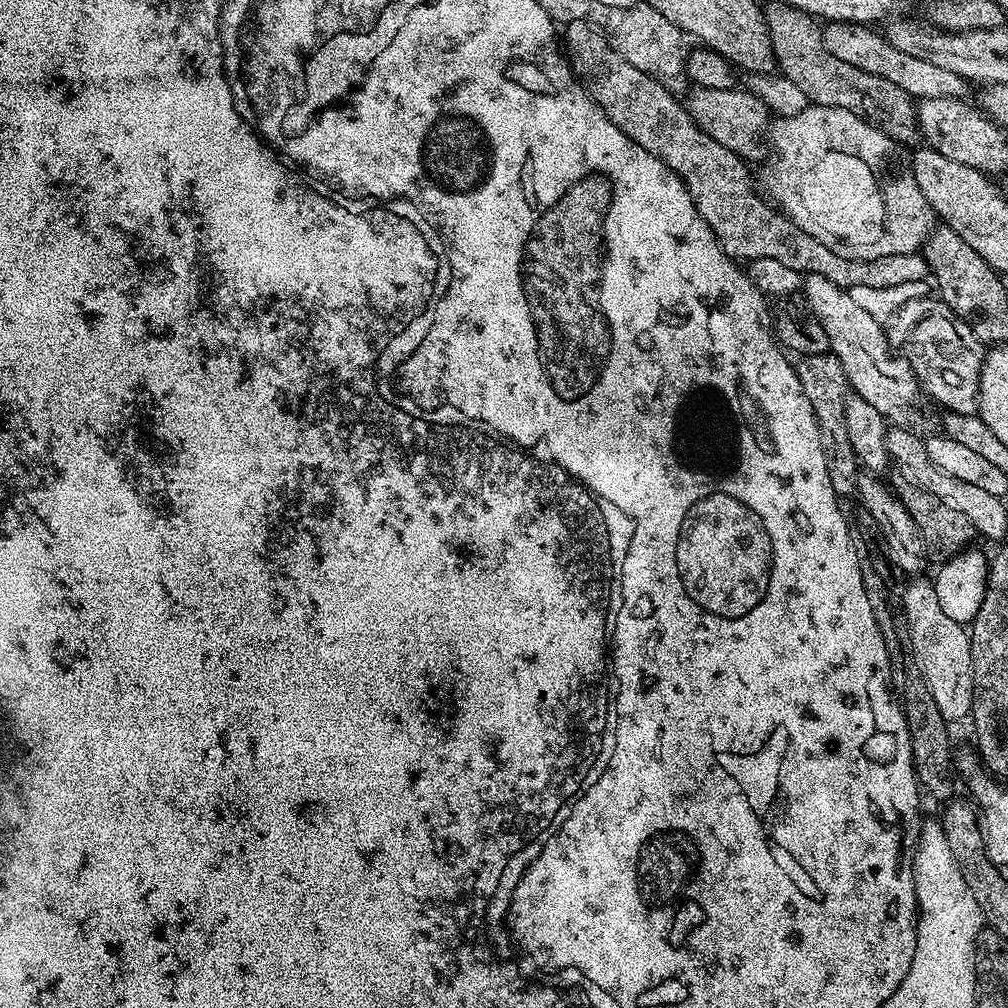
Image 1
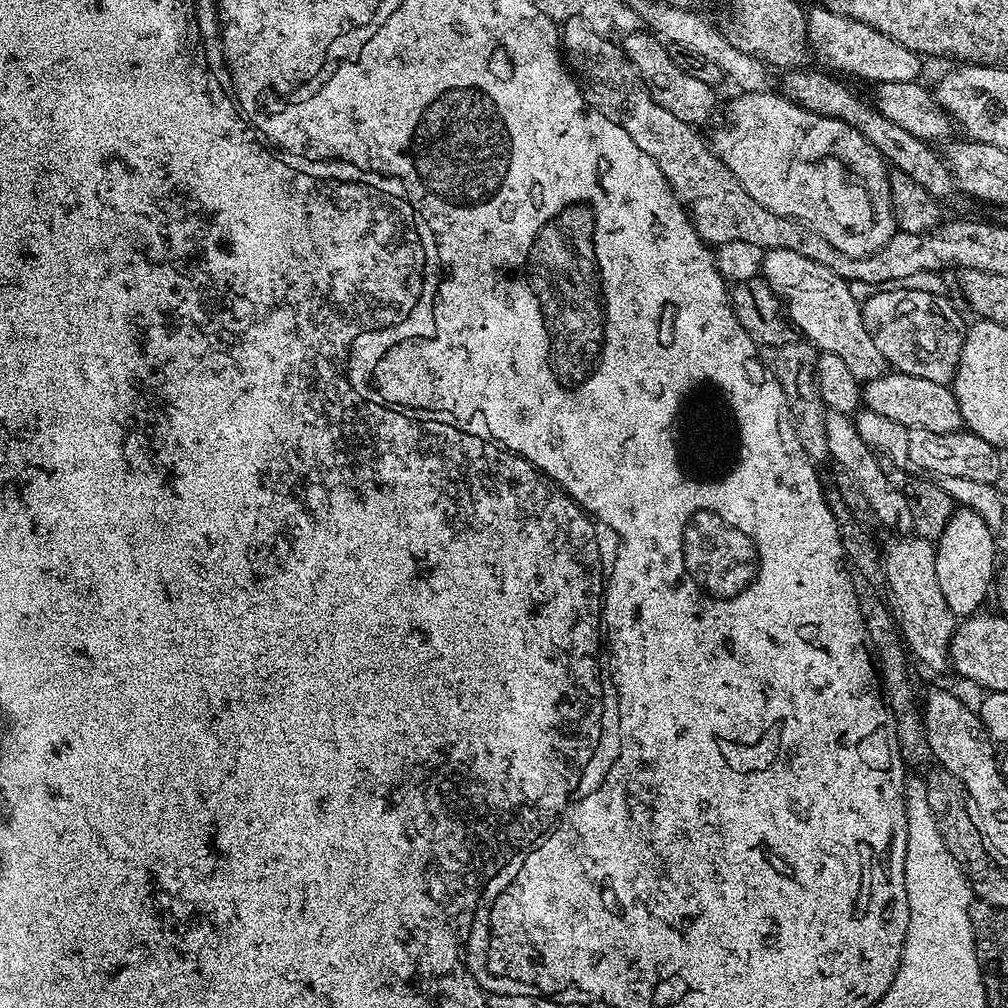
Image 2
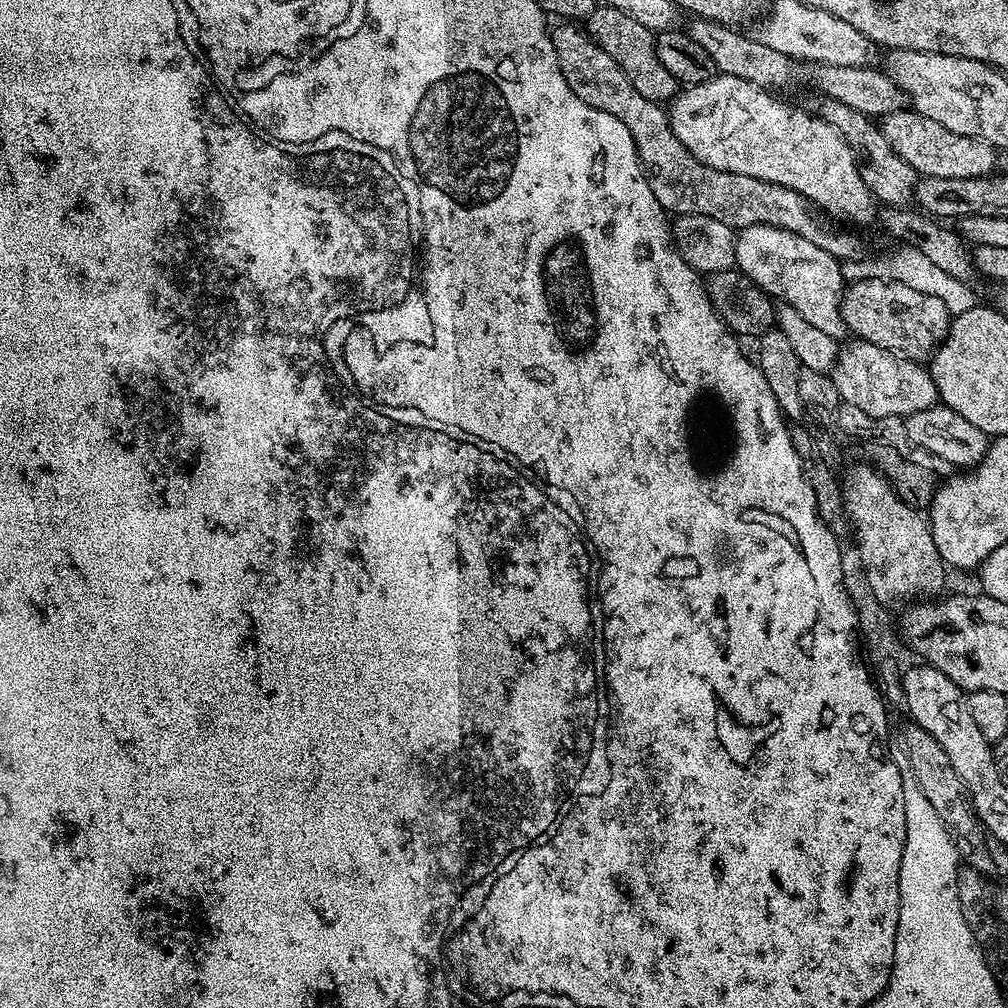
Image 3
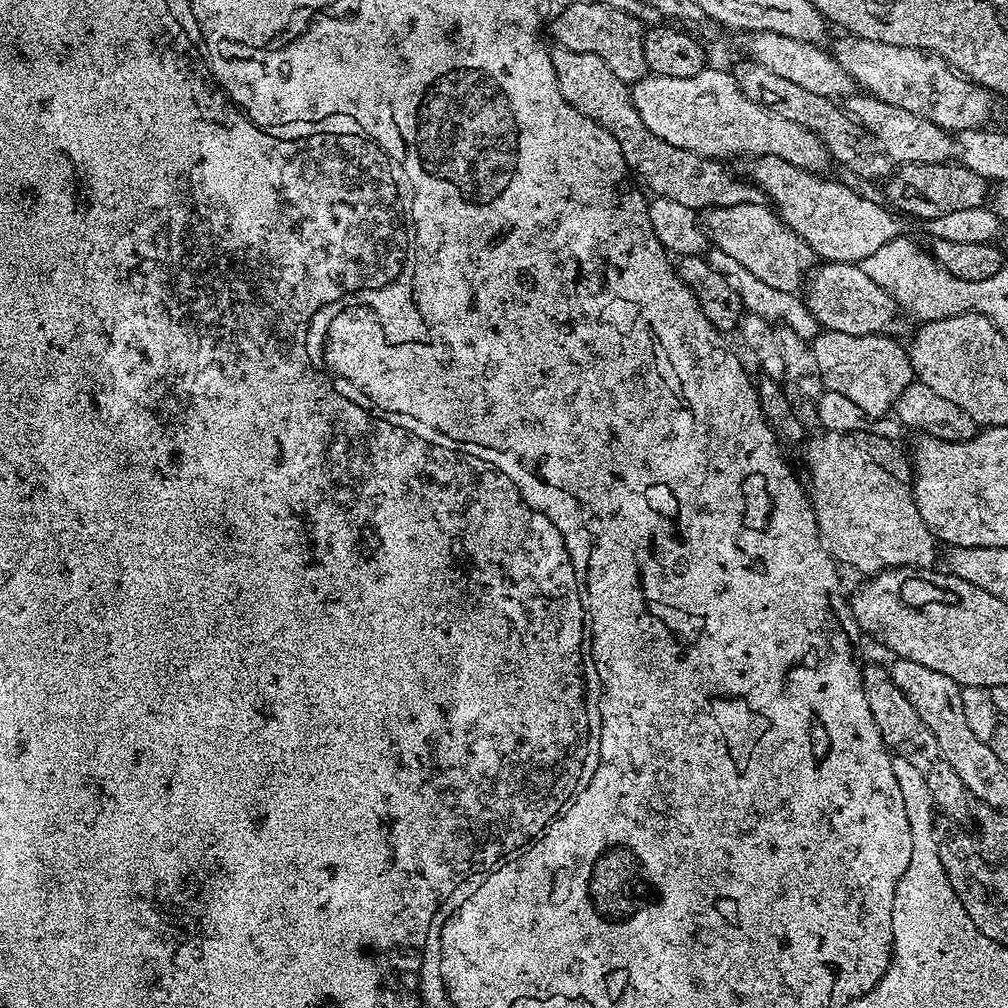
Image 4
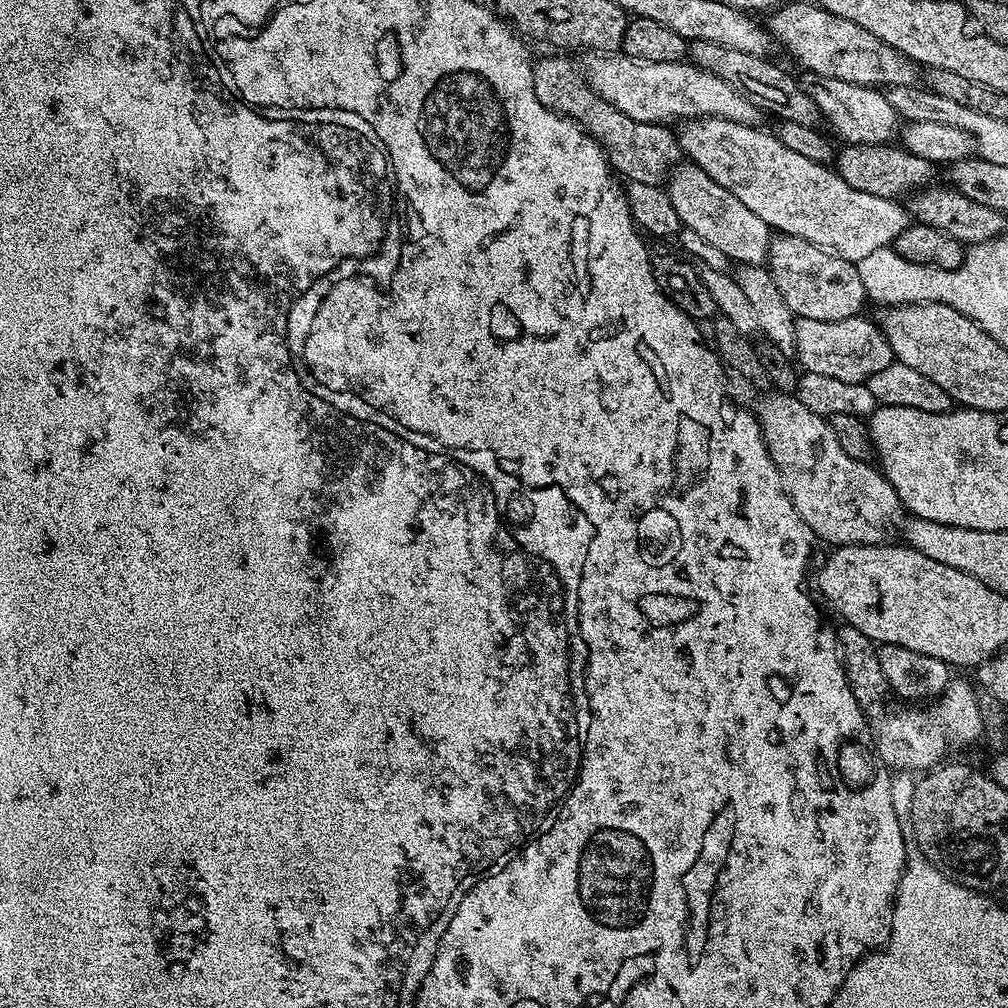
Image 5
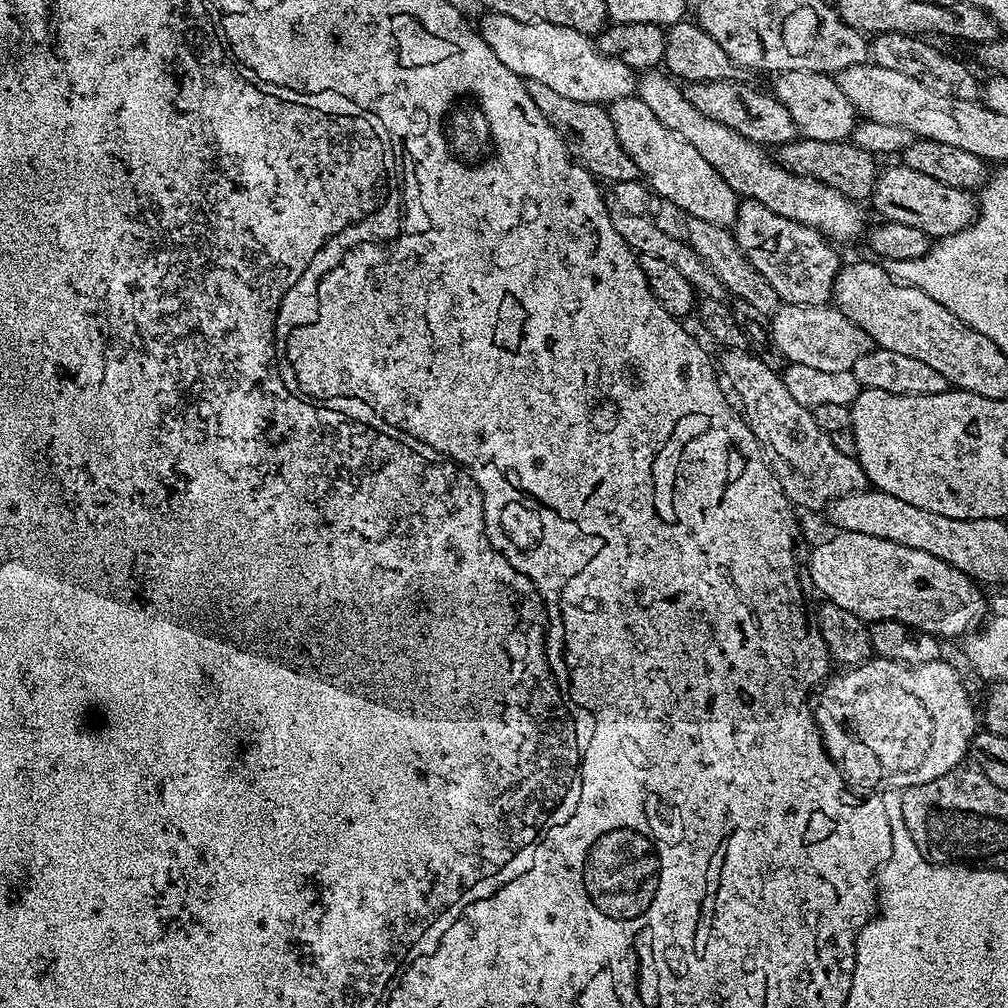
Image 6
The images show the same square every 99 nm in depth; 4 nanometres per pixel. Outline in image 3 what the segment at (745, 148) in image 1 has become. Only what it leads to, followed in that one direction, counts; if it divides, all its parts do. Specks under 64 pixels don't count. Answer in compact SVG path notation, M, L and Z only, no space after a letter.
M597 6L587 18L586 31L594 43L602 46L602 50L606 50L606 54L610 54L614 62L618 62L618 66L626 74L626 78L630 78L634 90L638 90L642 98L668 102L676 95L678 81L674 74L670 74L670 70L666 70L666 66L662 66L656 49L656 36L646 26L642 26L642 22L630 18L630 14L622 14L622 10L617 8Z

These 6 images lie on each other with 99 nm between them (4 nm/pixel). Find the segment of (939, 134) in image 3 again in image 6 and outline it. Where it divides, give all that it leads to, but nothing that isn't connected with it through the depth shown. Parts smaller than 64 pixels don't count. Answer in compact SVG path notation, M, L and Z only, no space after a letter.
M794 70L779 73L775 80L775 98L778 102L782 102L782 106L786 106L786 110L790 112L790 118L794 118L797 133L803 139L838 142L847 141L851 137L858 123L858 113L850 98L842 94L839 79L833 78L827 72Z

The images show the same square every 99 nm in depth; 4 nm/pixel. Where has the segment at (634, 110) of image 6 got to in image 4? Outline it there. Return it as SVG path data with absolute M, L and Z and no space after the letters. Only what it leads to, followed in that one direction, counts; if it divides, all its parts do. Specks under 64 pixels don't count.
M757 202L709 207L702 216L703 227L715 247L730 254L739 265L746 266L759 281L766 282L776 290L795 293L801 287L806 273L813 267L814 253L801 236L784 225L784 221L771 207L763 208L762 205Z

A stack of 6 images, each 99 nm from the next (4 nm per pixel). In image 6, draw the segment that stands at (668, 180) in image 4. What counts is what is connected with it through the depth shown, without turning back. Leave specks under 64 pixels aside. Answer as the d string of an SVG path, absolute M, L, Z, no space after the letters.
M530 80L527 81L527 86L528 94L534 100L534 106L538 106L540 113L556 127L556 131L564 137L569 149L574 153L575 159L579 160L593 176L601 181L613 180L621 186L627 186L632 181L641 179L638 166L632 161L630 154L622 150L618 134L605 107L562 98L562 94L554 94L554 90L550 90L550 86L545 86L542 82Z

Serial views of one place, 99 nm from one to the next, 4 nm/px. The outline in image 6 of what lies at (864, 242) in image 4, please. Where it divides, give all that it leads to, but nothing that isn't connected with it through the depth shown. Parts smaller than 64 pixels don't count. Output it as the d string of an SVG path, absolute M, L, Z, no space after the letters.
M648 70L639 77L638 95L642 102L646 102L646 106L650 106L662 126L674 130L674 134L690 142L690 146L694 146L694 150L698 150L698 154L702 154L702 158L706 158L706 162L718 170L722 179L735 190L737 197L756 200L762 206L774 210L774 214L782 214L782 218L790 218L818 230L832 242L854 240L860 234L863 235L864 216L860 213L861 205L857 201L847 200L838 190L814 178L795 176L783 164L768 157L767 147L747 140L730 126L702 114L702 110L689 97L687 100L680 93L679 86L671 75L660 70Z

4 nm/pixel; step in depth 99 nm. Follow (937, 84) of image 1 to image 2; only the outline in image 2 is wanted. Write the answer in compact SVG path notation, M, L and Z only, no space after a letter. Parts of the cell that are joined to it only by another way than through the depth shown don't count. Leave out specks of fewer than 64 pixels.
M808 8L808 46L813 57L825 60L829 69L837 68L840 72L853 72L864 80L872 80L873 85L882 82L910 82L919 77L921 57L906 50L894 38L886 38L874 26L858 22L844 15L843 11L831 12L828 8Z

